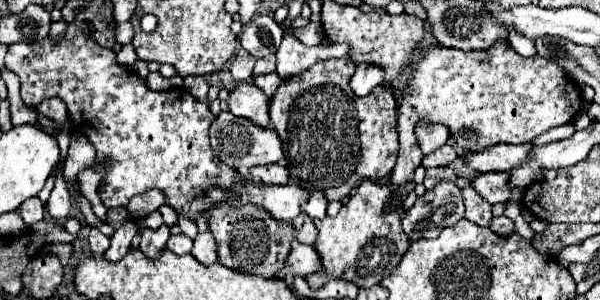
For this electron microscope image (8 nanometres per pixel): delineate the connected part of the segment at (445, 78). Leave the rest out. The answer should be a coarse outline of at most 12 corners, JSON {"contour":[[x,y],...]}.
{"contour":[[429,48],[399,108],[391,182],[413,180],[413,128],[469,152],[523,144],[581,110],[543,56]]}

